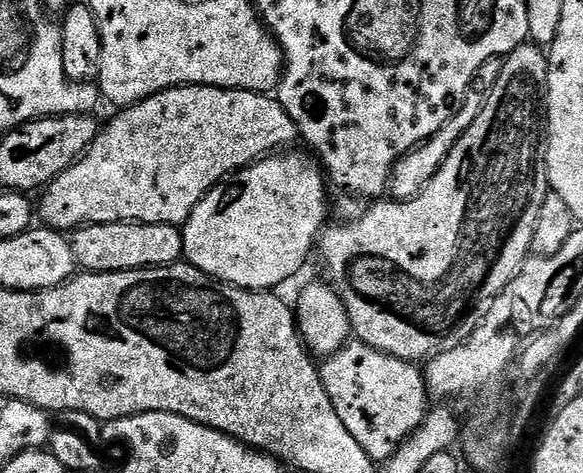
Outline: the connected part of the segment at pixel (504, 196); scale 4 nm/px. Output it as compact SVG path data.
M524 44L502 59L503 67L497 82L486 94L483 110L473 124L470 124L464 135L449 152L448 158L441 164L440 170L429 180L424 190L413 199L407 201L379 200L364 212L360 218L347 222L344 226L328 225L322 231L317 242L317 254L323 257L323 270L326 281L337 292L337 296L347 309L351 321L351 333L358 341L374 350L385 352L389 356L397 356L406 362L426 363L441 352L449 352L457 348L483 322L491 302L517 276L523 267L523 261L532 253L533 228L537 228L537 216L541 216L541 204L549 193L547 184L547 155L545 153L545 91L547 88L548 55L534 44Z

